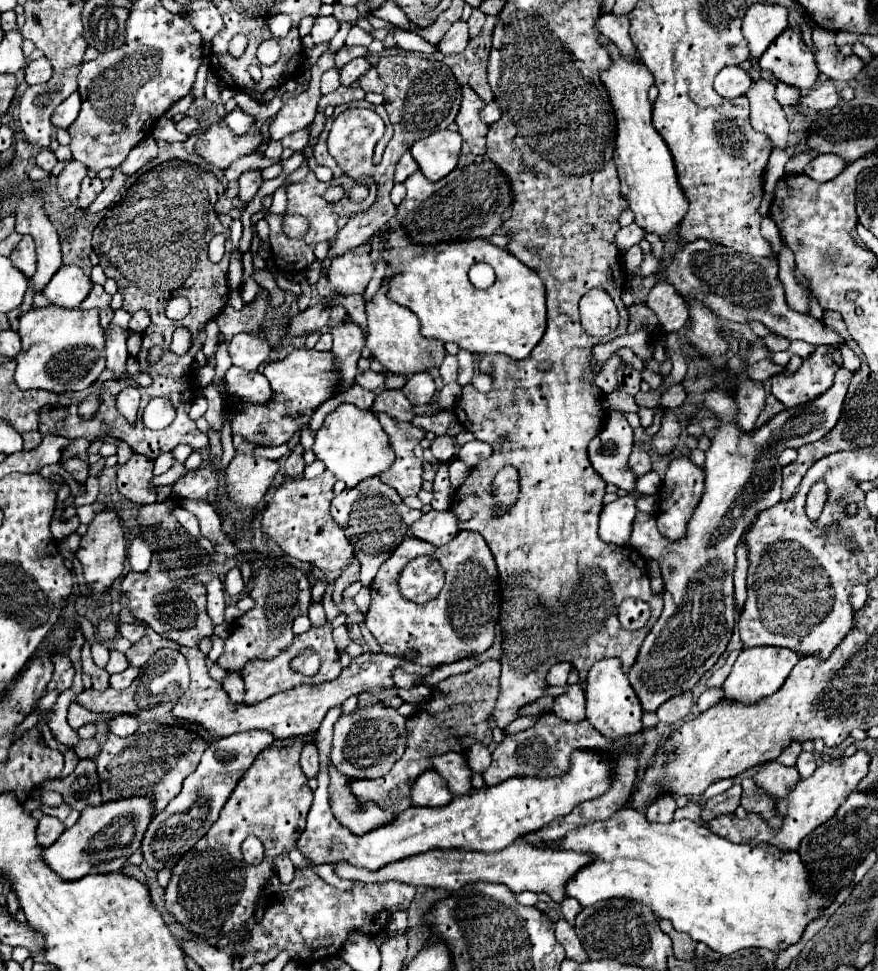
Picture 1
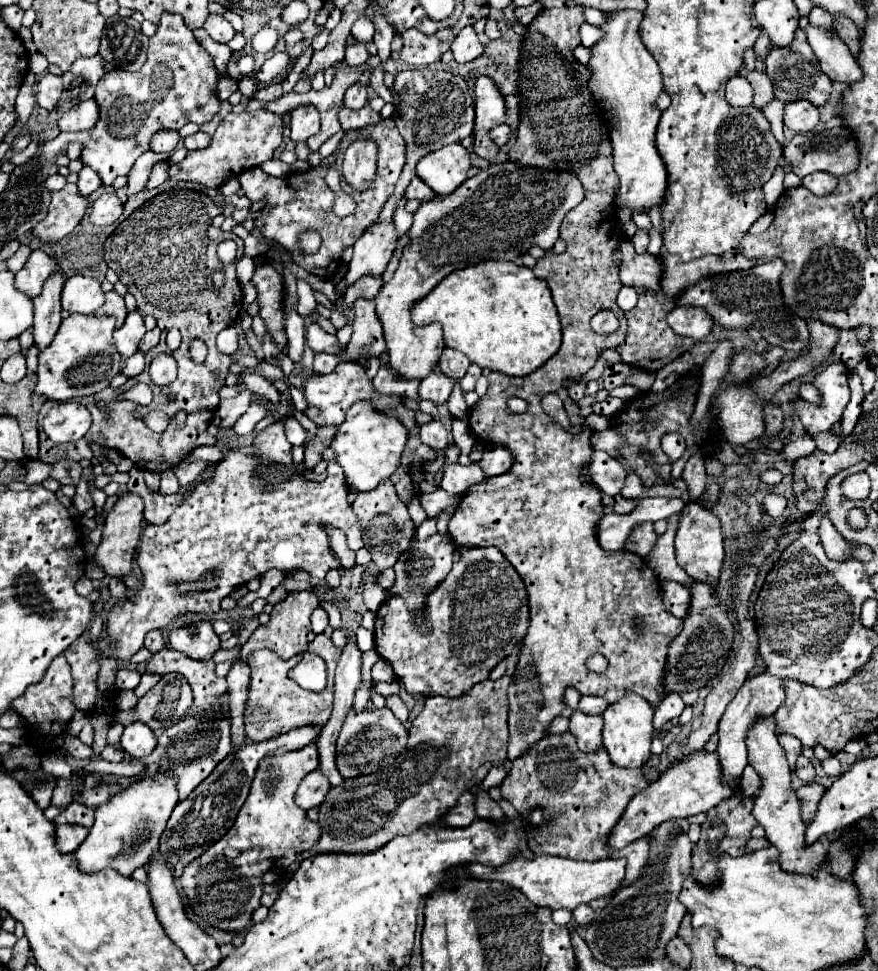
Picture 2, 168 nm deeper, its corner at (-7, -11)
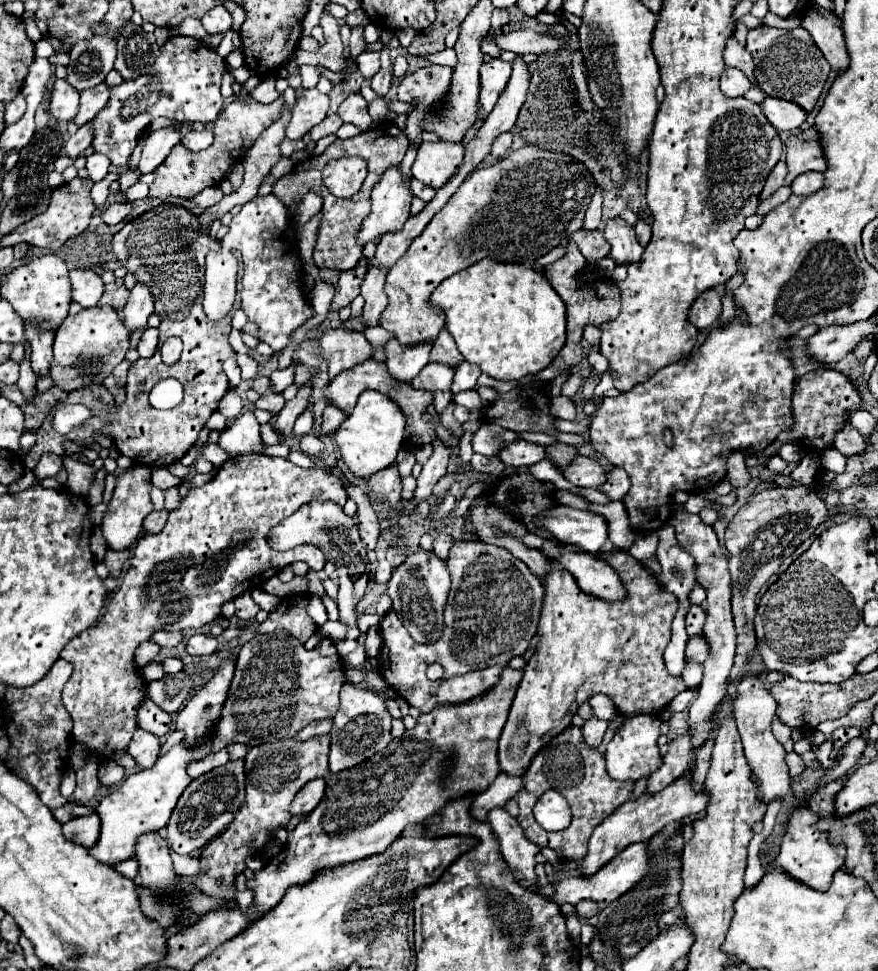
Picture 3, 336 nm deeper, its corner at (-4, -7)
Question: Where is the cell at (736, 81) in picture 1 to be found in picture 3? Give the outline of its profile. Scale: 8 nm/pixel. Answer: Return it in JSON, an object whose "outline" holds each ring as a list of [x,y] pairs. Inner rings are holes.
{"outline":[[[724,68],[722,76],[720,76],[720,90],[730,96],[730,98],[736,98],[736,96],[744,96],[744,92],[752,88],[752,82],[748,80],[746,74],[742,74],[742,70],[738,68]]]}

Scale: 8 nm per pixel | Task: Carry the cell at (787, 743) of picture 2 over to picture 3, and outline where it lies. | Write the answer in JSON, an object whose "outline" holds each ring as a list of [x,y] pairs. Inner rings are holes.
{"outline":[[[774,718],[774,722],[772,722],[772,732],[774,732],[774,736],[778,738],[778,742],[786,748],[786,752],[792,752],[792,740],[790,740],[792,728],[786,726],[786,724],[782,724],[778,718]]]}

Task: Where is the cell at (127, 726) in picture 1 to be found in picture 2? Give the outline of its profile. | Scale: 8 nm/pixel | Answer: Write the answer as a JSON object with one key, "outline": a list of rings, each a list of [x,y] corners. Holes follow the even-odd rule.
{"outline":[[[133,722],[133,724],[125,726],[125,732],[121,736],[121,746],[127,754],[141,758],[141,756],[149,754],[155,744],[157,744],[157,738],[145,724]]]}

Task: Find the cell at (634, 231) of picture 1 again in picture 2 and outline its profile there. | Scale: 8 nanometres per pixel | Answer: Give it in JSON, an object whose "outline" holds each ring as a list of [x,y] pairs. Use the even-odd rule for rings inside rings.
{"outline":[[[637,230],[637,234],[631,238],[637,254],[643,254],[647,250],[647,244],[649,244],[649,234],[645,230]]]}

